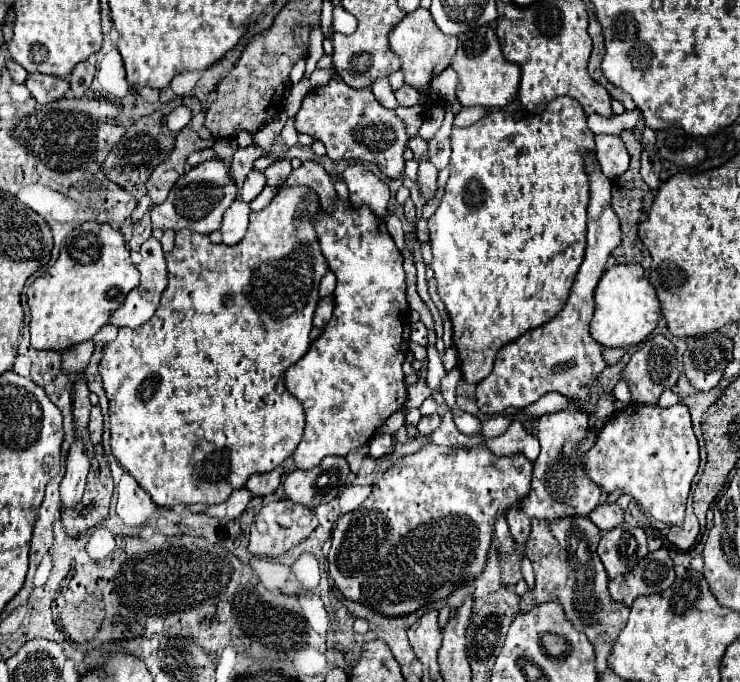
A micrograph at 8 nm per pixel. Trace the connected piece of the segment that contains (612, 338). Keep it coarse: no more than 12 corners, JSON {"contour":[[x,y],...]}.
{"contour":[[616,264],[594,290],[592,338],[628,348],[658,326],[642,266]]}

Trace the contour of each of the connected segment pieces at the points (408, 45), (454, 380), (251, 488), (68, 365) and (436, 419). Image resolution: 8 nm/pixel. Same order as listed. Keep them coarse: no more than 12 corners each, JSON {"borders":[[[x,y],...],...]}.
{"borders":[[[426,8],[390,32],[404,82],[422,90],[450,66],[458,38]],[[450,370],[440,386],[446,404],[456,406],[456,384],[460,370]],[[284,468],[254,474],[246,482],[252,498],[268,496],[280,486]],[[91,339],[62,354],[62,372],[76,380],[92,356]],[[438,414],[422,416],[418,432],[430,436],[440,424]]]}

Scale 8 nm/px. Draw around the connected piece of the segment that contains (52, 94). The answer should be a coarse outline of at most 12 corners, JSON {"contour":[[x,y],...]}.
{"contour":[[36,72],[26,88],[40,104],[64,98],[70,84]]}

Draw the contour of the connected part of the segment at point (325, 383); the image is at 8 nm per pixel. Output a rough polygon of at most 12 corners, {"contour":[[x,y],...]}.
{"contour":[[366,206],[314,216],[334,314],[286,370],[300,470],[404,408],[402,254]]}

